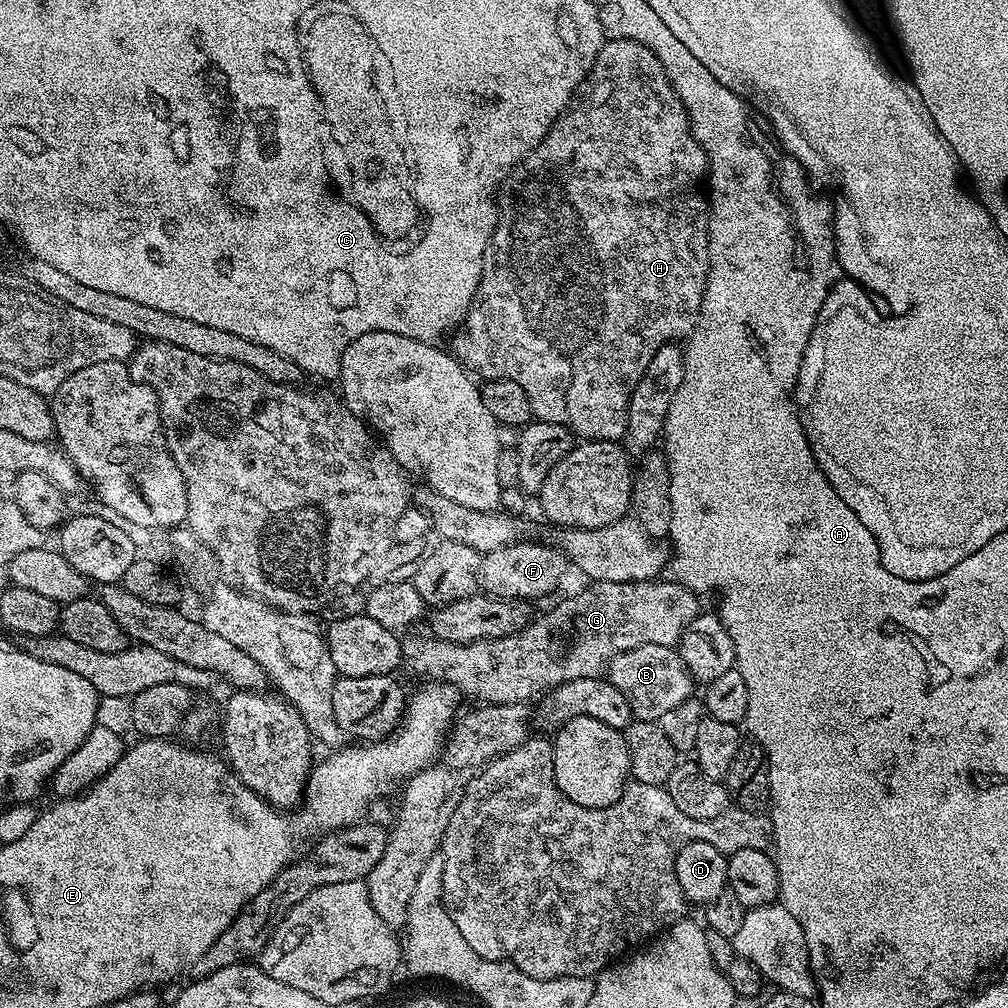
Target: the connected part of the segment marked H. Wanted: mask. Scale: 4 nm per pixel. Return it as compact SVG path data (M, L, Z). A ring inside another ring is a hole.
M605 39L602 50L598 54L598 58L594 62L590 74L584 79L584 83L580 85L580 91L576 93L572 103L569 104L562 115L556 119L554 126L548 131L546 138L540 145L538 145L527 158L521 160L500 184L496 197L496 225L492 231L490 242L486 246L484 265L482 266L482 274L480 275L480 285L476 287L476 297L472 299L472 304L464 316L464 323L455 329L454 335L451 337L453 340L450 348L456 359L464 365L469 373L475 374L477 377L482 376L480 378L483 378L485 381L510 379L511 382L516 382L519 386L522 386L522 389L526 392L526 398L529 399L529 406L532 407L532 414L535 419L566 426L572 431L573 437L579 438L584 442L589 440L619 441L626 430L630 394L634 394L634 386L638 386L638 378L642 378L642 374L646 374L646 366L650 366L650 358L654 358L654 354L658 354L658 350L663 344L680 342L685 338L691 337L693 330L696 329L696 321L700 318L702 302L704 301L704 291L706 290L706 282L708 281L707 174L708 159L704 153L704 147L694 138L692 128L688 124L688 112L684 108L684 103L678 98L678 94L672 85L672 80L666 74L662 62L658 62L655 54L653 54L649 48L642 46L638 42L634 42L633 40Z

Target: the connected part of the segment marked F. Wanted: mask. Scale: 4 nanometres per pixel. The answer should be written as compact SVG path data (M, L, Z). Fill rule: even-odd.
M523 541L481 555L479 587L498 599L538 602L559 586L564 566L566 568L566 559L556 547Z

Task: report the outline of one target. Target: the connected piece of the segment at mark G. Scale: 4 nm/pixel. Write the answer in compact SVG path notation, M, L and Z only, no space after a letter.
M668 578L643 580L642 582L589 583L577 596L561 602L545 616L537 615L527 631L520 635L495 640L473 640L471 644L455 644L437 640L431 634L412 636L402 644L402 664L416 676L429 676L432 682L447 684L453 689L473 696L476 702L490 704L518 704L528 702L531 696L539 697L560 684L574 682L574 678L600 678L605 675L608 664L618 654L634 650L638 646L653 644L667 648L679 645L682 634L696 622L702 608L697 593L679 582Z

